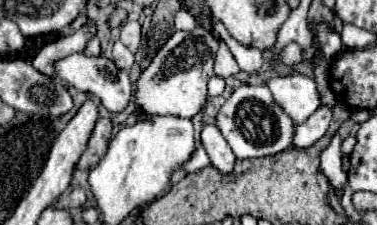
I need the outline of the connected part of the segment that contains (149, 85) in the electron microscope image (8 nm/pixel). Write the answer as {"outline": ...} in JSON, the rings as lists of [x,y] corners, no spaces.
{"outline":[[[204,27],[194,31],[174,33],[154,55],[150,67],[136,81],[136,113],[172,115],[192,119],[206,103],[206,83],[214,75],[212,65],[218,51],[218,41]]]}

